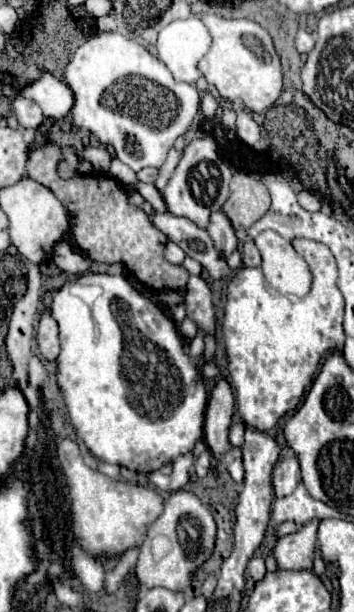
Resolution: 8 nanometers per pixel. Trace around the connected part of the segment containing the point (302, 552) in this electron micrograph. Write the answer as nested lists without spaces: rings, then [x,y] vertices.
[[[312,519],[300,531],[276,539],[276,543],[272,547],[272,555],[282,571],[312,569],[315,557],[316,529],[318,529],[318,521]]]

